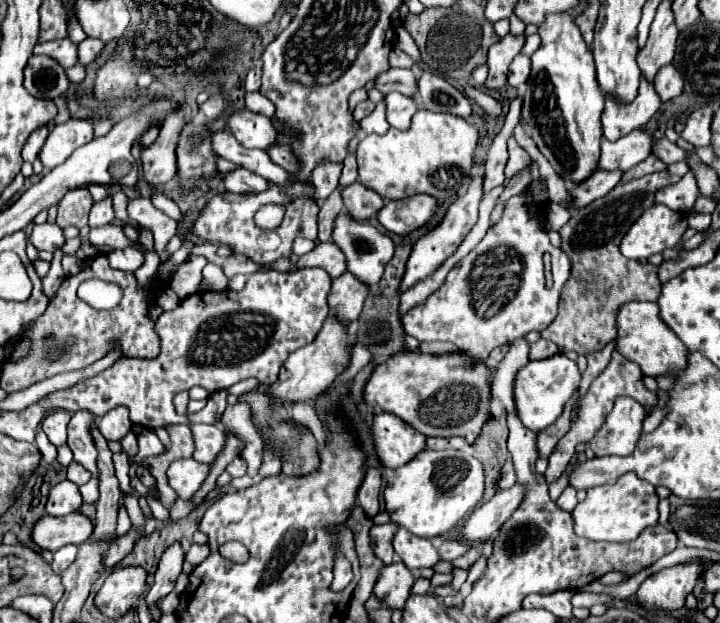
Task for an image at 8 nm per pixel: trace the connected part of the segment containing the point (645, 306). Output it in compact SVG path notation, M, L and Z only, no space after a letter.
M630 303L622 305L618 313L618 345L616 349L628 357L630 361L636 361L644 375L658 377L658 375L670 375L680 373L688 367L688 349L678 341L676 333L662 323L660 307L656 303Z

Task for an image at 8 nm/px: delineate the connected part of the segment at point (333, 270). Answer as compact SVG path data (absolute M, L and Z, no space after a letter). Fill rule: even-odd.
M318 243L310 253L298 257L298 267L322 267L332 279L346 273L346 257L334 243Z

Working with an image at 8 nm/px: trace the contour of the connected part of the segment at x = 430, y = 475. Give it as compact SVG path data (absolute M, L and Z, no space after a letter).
M424 449L412 461L388 473L382 493L392 523L422 539L446 537L484 497L484 469L466 451Z

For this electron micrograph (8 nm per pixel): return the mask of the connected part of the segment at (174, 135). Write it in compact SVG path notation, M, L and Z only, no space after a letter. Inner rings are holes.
M182 105L164 121L156 141L150 147L142 149L140 155L142 177L150 187L160 187L170 179L174 179L176 175L174 145L178 143L178 133L186 121L188 121L188 107Z

